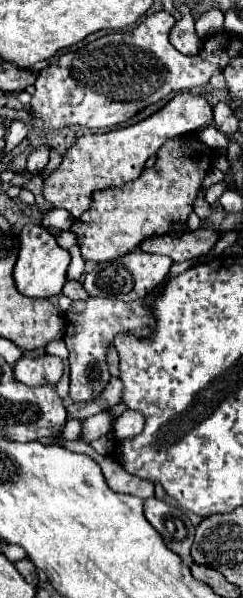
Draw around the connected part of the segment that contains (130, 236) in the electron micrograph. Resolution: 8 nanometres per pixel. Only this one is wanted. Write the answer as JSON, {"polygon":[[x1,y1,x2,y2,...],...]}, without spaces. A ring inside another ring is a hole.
{"polygon":[[199,131,187,135,185,139,173,139,167,141,167,145,163,145,157,153,157,163,149,169,143,169,143,173,135,179,129,181,117,189,101,189,97,193,93,193,93,201,89,205,89,209,73,221,71,225,71,233,77,235,77,245,81,249,81,255,85,261,115,261,119,257,125,257,127,253,131,253,133,249,137,249,141,245,141,241,149,239,149,237,157,237,157,235,165,235,169,231,171,221,187,221,189,213,193,211,193,203,197,197,197,191,207,175,207,171,211,169,213,163,213,149,209,149,207,145,201,143,199,139]]}

